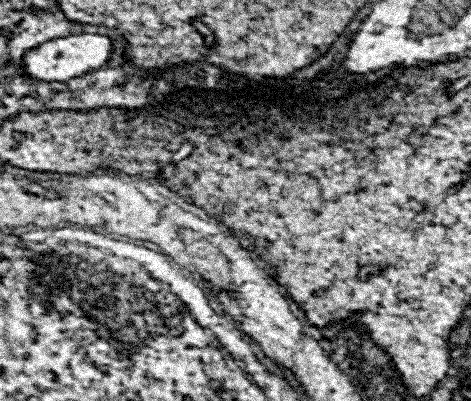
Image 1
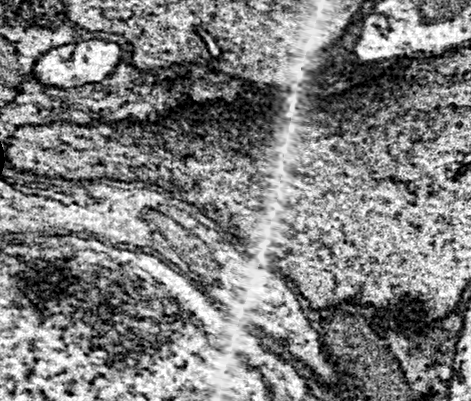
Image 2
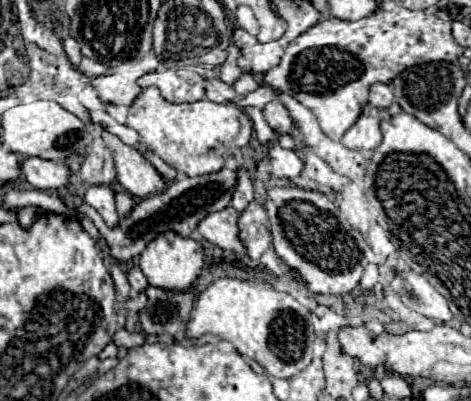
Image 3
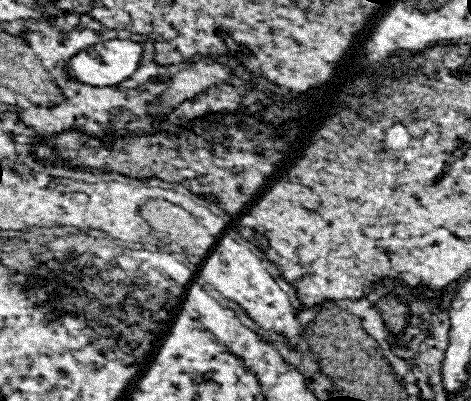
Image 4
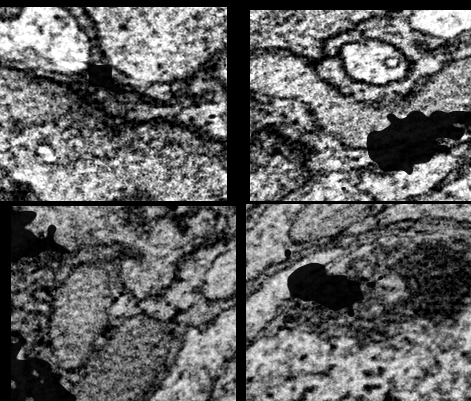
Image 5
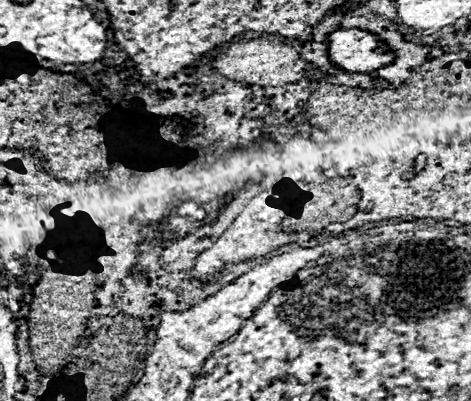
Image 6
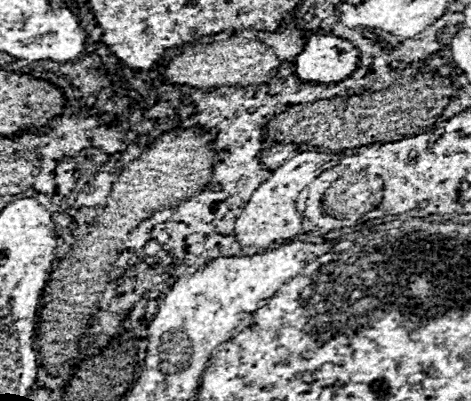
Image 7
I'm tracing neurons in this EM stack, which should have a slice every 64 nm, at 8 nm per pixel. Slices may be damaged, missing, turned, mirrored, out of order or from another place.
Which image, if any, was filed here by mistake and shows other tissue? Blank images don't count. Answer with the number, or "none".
3

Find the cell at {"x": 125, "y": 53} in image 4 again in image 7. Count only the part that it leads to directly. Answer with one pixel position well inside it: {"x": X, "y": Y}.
{"x": 326, "y": 59}

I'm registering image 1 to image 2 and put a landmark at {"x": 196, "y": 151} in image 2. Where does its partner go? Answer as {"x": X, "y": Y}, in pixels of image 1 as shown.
{"x": 197, "y": 143}

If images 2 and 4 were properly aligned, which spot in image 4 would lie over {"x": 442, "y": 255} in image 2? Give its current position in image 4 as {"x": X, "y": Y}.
{"x": 428, "y": 256}

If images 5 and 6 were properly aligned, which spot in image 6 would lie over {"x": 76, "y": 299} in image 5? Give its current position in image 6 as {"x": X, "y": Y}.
{"x": 56, "y": 297}

